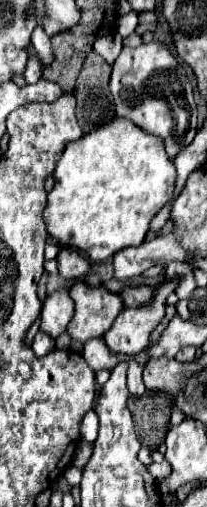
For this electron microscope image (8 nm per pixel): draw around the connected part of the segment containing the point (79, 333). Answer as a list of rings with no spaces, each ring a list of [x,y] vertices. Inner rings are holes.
[[[85,281],[73,283],[69,295],[75,303],[73,319],[67,325],[67,335],[71,341],[85,343],[93,337],[103,337],[123,309],[117,293],[103,287],[91,287]]]

